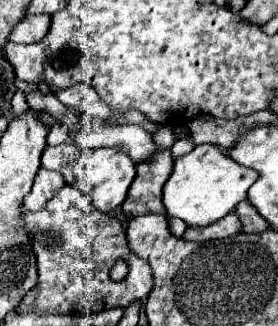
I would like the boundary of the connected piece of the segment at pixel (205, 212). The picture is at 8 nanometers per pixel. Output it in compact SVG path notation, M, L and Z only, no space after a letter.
M197 145L189 155L175 159L173 173L163 187L163 205L171 217L183 219L191 227L205 227L235 211L247 199L247 191L257 177L257 171L239 165L215 145Z

